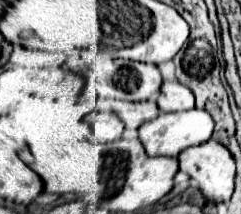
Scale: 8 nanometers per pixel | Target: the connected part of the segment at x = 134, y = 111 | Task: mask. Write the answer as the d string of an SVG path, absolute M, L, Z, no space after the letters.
M117 101L115 103L115 113L121 117L125 123L125 129L137 131L143 123L155 119L159 115L157 103L147 101L147 103L127 103L127 101Z

